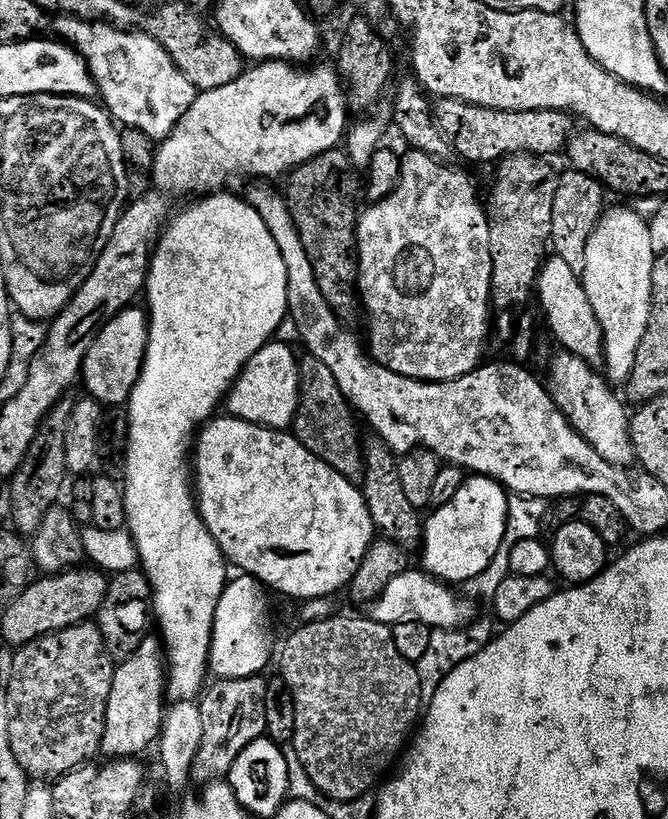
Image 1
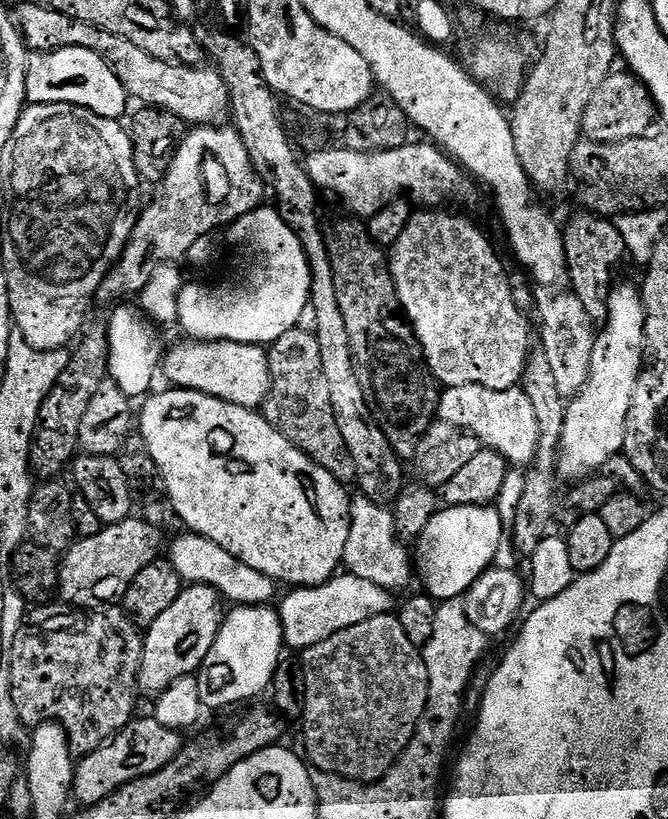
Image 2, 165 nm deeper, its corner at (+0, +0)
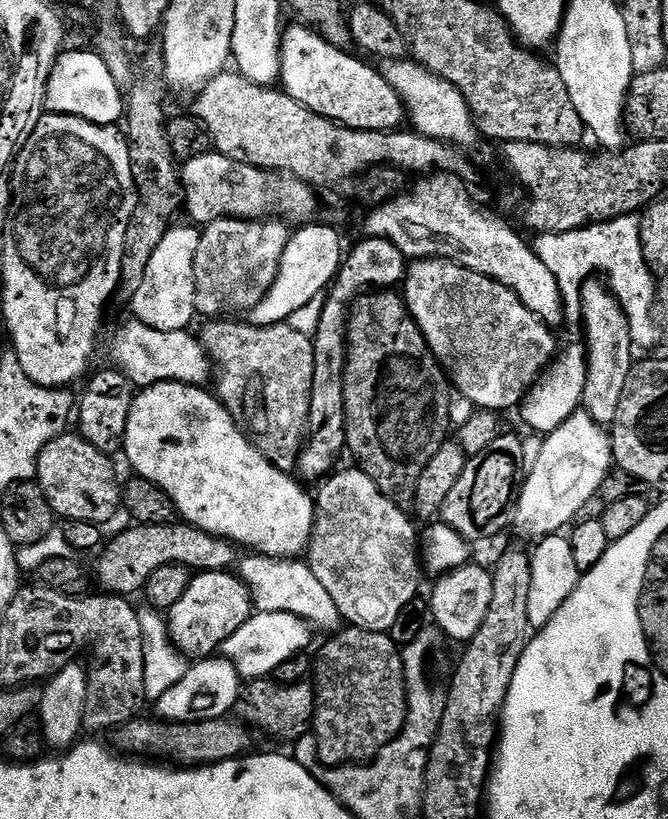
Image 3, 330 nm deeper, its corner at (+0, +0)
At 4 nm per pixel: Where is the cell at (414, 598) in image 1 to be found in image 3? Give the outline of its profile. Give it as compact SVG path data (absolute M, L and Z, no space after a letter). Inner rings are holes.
M256 612L251 618L240 627L233 636L228 636L222 645L222 656L225 660L230 660L236 667L241 681L263 680L271 677L278 668L288 660L294 659L305 651L304 647L312 640L313 629L308 621L298 618L294 614L282 614L281 612Z

